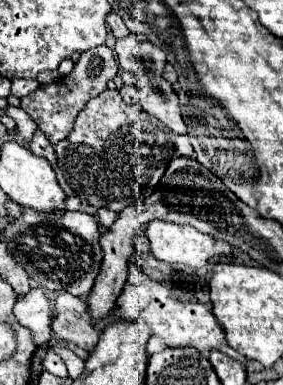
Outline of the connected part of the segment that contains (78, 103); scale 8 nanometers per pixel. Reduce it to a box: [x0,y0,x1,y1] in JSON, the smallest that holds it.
[21,45,117,145]

